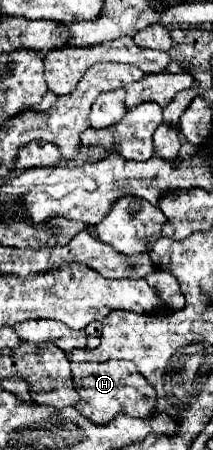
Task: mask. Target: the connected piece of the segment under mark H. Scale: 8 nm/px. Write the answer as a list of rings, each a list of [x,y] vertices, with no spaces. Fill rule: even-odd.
[[[129,361],[71,363],[71,373],[75,389],[81,395],[75,409],[97,425],[109,423],[119,413],[139,413],[139,417],[149,417],[155,411],[157,401],[155,387]]]

